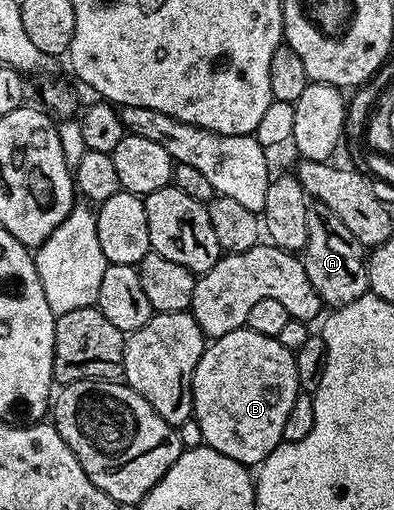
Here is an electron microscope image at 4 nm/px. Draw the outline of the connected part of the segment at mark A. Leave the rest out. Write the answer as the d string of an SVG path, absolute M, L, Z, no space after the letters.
M313 201L309 205L308 223L310 236L302 251L302 261L310 284L314 284L314 292L318 292L321 303L328 308L354 304L354 300L369 293L366 248L342 224L338 212L326 208L326 204Z

